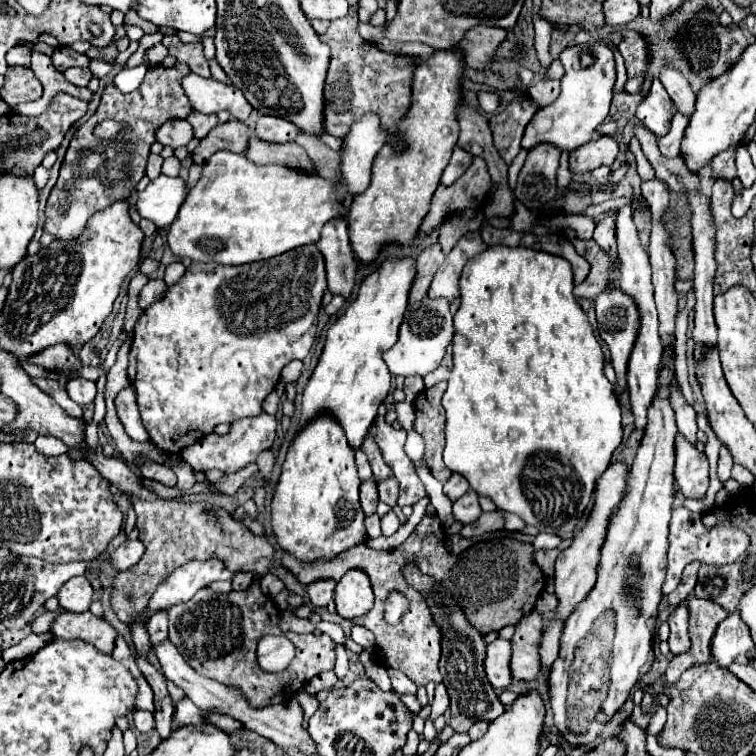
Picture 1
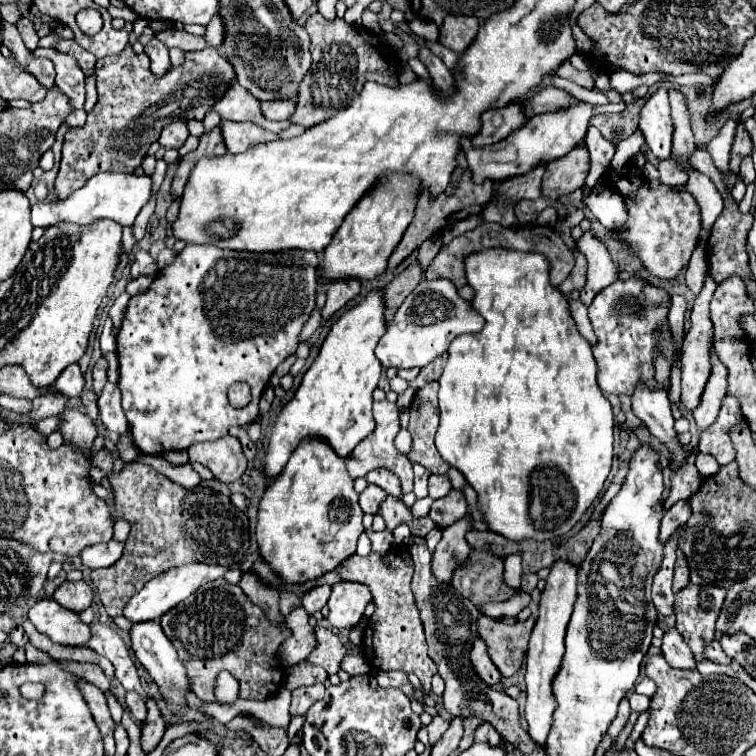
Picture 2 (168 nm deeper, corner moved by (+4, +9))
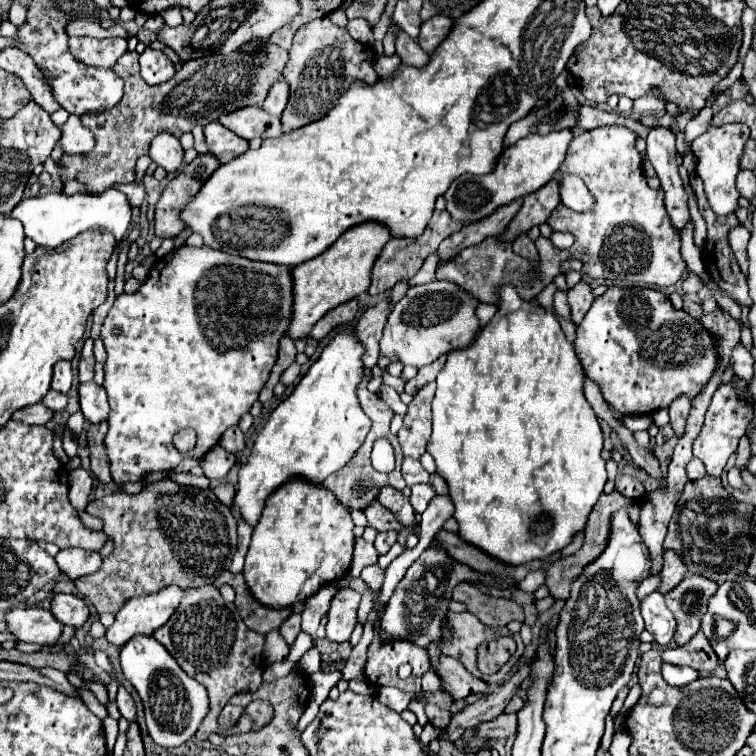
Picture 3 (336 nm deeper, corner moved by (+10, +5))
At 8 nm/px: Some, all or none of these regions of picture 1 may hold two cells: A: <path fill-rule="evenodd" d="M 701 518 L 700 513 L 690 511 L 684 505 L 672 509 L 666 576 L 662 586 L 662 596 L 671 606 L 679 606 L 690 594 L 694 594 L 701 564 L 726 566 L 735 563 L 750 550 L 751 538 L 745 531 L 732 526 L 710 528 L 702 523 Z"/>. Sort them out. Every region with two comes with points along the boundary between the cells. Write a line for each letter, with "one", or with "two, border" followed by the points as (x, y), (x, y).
A: two, border (701, 563), (698, 560), (692, 560), (682, 570), (677, 586), (663, 597)

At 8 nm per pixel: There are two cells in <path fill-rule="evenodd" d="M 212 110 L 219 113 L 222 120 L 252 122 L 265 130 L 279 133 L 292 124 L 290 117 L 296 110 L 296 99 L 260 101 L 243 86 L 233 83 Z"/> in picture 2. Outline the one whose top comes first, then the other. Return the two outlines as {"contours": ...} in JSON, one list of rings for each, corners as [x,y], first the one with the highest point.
{"contours":[[[[233,83],[226,90],[223,98],[216,101],[212,110],[219,113],[222,120],[252,122],[274,133],[284,131],[292,124],[290,120],[273,121],[265,118],[260,107],[260,100],[238,83]]],[[[296,99],[260,101],[263,116],[268,120],[290,120],[296,110]]]]}

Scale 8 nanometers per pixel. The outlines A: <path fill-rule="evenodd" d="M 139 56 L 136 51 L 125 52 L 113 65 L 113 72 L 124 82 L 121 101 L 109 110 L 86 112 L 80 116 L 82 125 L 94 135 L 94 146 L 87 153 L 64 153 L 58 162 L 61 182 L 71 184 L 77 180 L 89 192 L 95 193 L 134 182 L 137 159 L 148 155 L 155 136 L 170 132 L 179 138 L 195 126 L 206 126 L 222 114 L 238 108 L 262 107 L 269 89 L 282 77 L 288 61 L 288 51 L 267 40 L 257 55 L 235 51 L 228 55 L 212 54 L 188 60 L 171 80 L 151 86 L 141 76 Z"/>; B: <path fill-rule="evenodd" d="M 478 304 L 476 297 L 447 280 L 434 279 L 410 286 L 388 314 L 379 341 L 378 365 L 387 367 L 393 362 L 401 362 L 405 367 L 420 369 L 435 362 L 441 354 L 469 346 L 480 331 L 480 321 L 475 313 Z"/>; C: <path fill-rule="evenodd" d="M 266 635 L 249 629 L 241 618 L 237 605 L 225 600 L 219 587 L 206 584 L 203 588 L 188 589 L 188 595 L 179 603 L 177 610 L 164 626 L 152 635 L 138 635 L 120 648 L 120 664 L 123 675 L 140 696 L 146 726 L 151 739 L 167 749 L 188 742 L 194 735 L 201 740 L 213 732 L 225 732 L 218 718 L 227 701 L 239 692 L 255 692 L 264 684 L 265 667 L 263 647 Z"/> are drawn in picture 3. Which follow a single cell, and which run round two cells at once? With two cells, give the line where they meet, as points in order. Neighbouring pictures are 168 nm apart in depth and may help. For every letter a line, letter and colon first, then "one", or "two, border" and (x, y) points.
A: one
B: one
C: two, border (151, 635), (179, 666), (205, 688), (208, 698), (207, 711), (193, 734)

